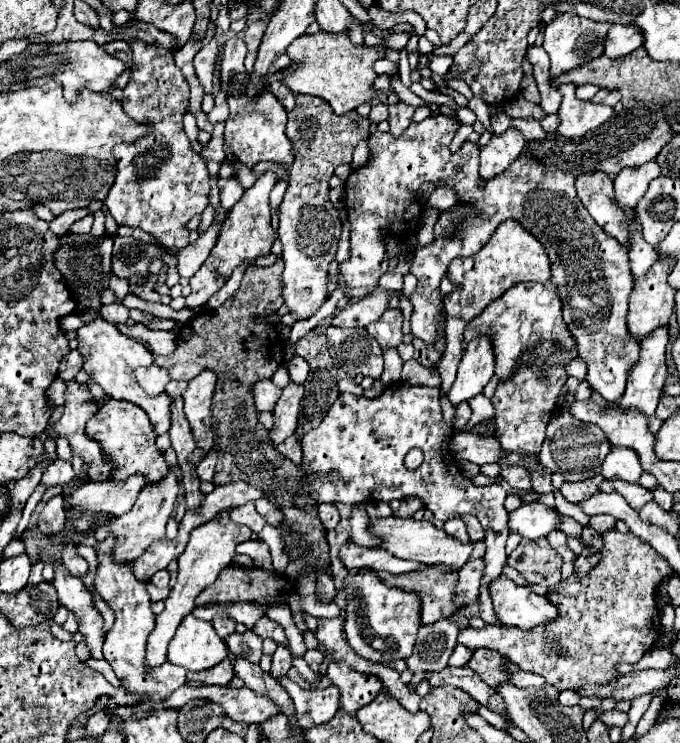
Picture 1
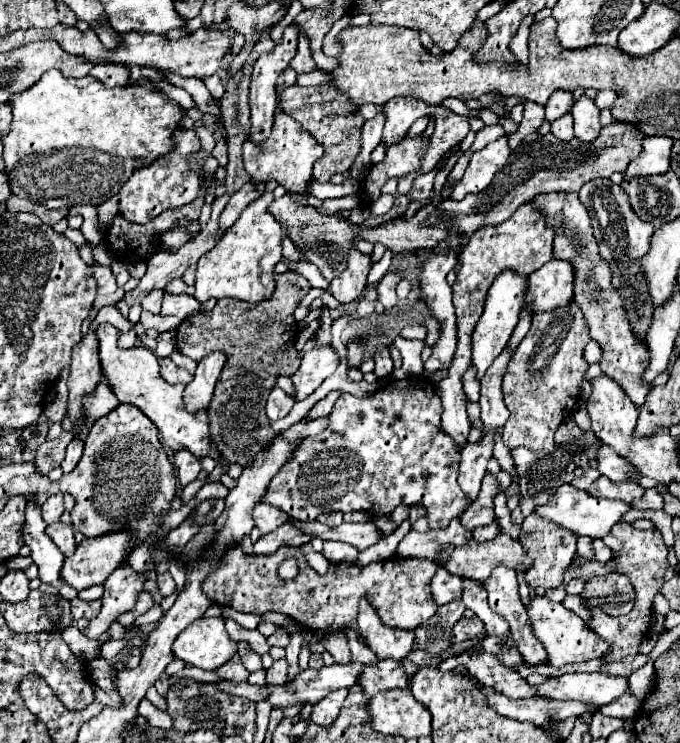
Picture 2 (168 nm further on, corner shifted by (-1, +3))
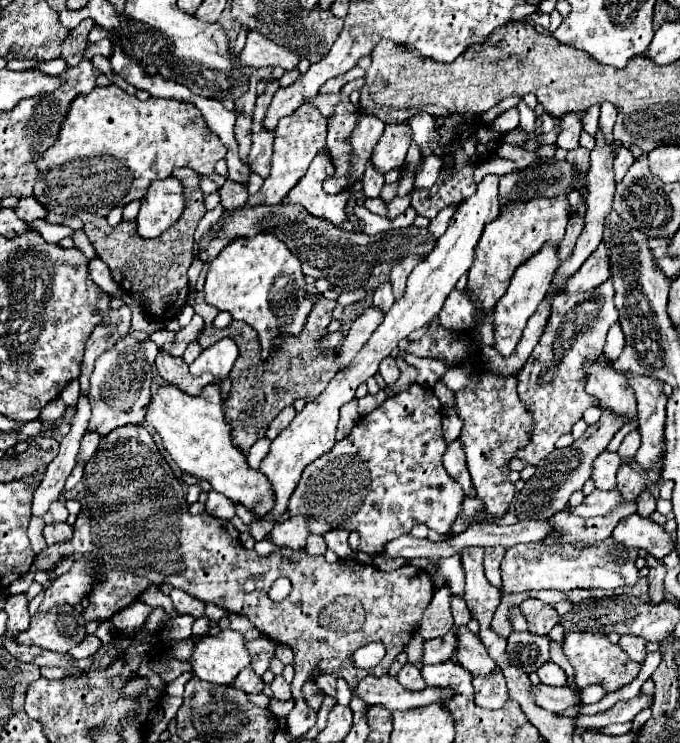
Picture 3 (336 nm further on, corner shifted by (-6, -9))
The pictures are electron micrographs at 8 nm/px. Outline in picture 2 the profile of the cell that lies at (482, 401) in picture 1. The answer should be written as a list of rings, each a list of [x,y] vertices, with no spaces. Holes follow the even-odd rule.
[[[469,366],[463,374],[463,390],[471,402],[479,400],[479,382],[477,382],[477,372],[473,366]]]

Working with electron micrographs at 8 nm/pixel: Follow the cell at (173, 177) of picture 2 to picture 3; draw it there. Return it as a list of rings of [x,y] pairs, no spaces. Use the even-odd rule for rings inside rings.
[[[172,176],[154,180],[140,202],[142,206],[136,218],[138,234],[142,238],[156,238],[174,226],[186,208],[182,182]]]

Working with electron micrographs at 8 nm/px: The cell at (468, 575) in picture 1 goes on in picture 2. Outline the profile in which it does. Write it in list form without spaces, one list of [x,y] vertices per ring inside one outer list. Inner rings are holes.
[[[439,568],[431,580],[431,594],[435,604],[443,606],[443,604],[449,604],[451,600],[459,600],[461,584],[463,584],[461,576],[453,576],[445,568]]]

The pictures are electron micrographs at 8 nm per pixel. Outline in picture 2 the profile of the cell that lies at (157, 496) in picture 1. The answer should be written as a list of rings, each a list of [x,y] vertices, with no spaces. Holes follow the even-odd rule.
[[[127,530],[101,538],[83,538],[75,546],[73,556],[65,558],[61,568],[61,582],[75,590],[103,584],[109,572],[113,572],[125,558],[129,538],[131,532]]]

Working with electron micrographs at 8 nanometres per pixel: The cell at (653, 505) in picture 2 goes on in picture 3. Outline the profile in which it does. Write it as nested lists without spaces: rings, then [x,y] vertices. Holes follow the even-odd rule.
[[[642,492],[638,496],[638,514],[640,516],[650,516],[656,510],[656,498],[650,492]]]

